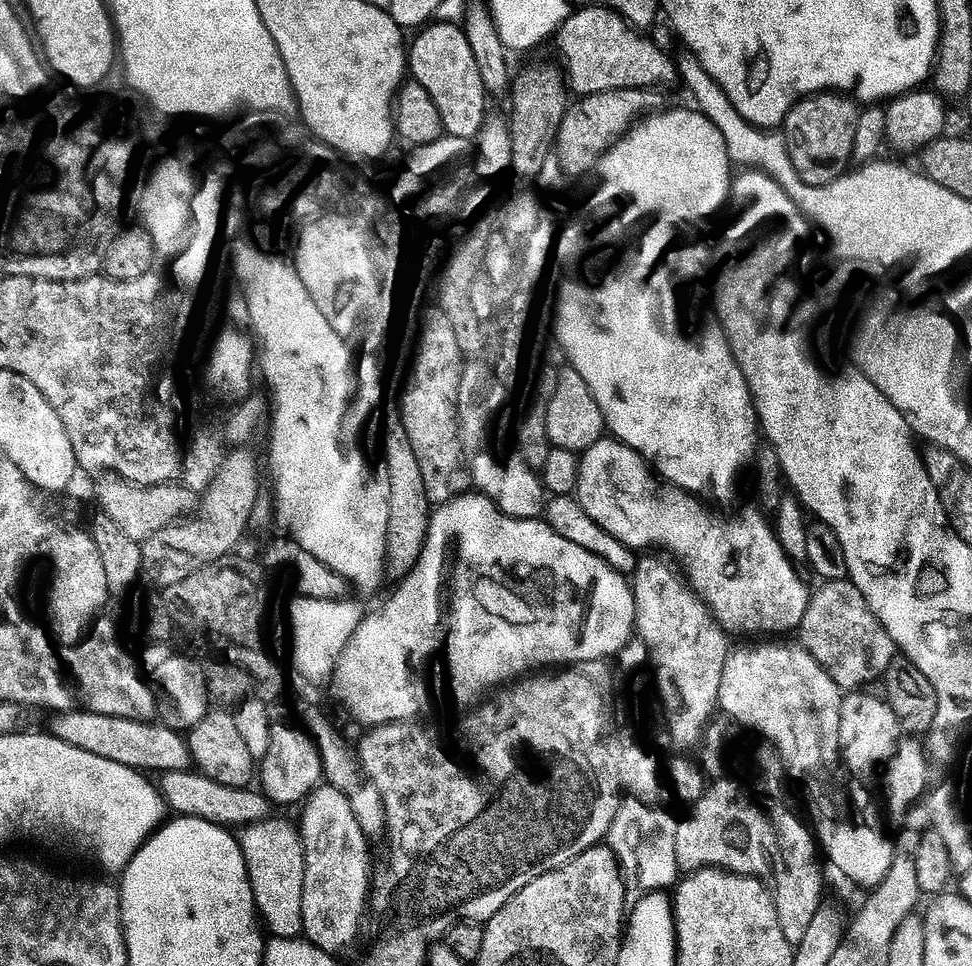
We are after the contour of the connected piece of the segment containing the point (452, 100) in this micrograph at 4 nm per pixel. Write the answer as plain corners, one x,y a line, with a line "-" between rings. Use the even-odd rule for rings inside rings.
438,20
425,25
416,35
416,40
413,44
411,41
408,48
411,77
430,94
447,135
475,139
486,119
488,93
484,89
476,55
463,27

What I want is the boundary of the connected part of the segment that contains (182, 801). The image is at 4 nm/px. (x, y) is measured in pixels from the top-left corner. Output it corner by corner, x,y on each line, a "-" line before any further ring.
195,770
187,772
161,772
158,776
158,791
161,800
169,809
172,808
177,817
196,816
211,824
221,827
238,826
237,828
250,824
262,823
271,820
274,816
274,806
265,799
263,793
258,790
247,788
230,788
222,786
200,775

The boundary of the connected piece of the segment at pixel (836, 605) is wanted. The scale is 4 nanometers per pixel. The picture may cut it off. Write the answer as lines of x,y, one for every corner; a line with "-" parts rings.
829,580
821,583
820,589
812,592
812,601
806,610
806,618
802,625
804,640
802,647
809,651
814,659
828,672
840,689
843,690
864,690
875,680
883,681
888,674
888,667
898,658
898,649
894,638
882,626
882,622
874,614
870,602
862,594
857,584
847,580

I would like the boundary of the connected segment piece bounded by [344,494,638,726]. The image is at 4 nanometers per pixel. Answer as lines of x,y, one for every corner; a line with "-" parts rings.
466,494
435,509
432,528
428,532
428,543
422,550
420,561
416,563
416,569
397,587
400,589
397,590
396,597
385,606
384,613
369,628
367,625
351,645
350,655
346,660
348,689
345,690
344,696
348,699
348,708
352,711
353,718
361,720
364,726
397,724
400,720
415,721
423,717
420,716
423,712
431,710
435,700
449,700
452,704
476,706
485,698
491,697
493,695
491,692
495,688
508,683
511,685
529,674
552,670
557,666
584,666
580,664
608,660
611,656
612,659
619,657
620,652
634,640
634,633
638,628
636,594
633,585
627,579
622,578
620,573
615,572
610,566
606,566
602,558
590,555
586,550
582,550
582,546
574,546
574,542
570,542
563,534
557,532
551,523
543,519
519,520
514,516
508,516
487,495
476,495

